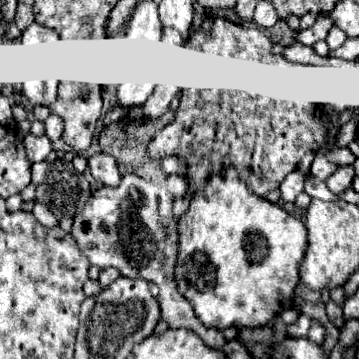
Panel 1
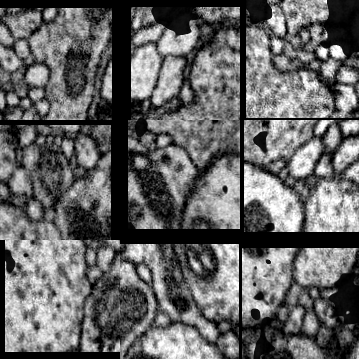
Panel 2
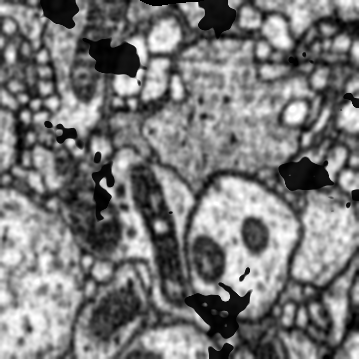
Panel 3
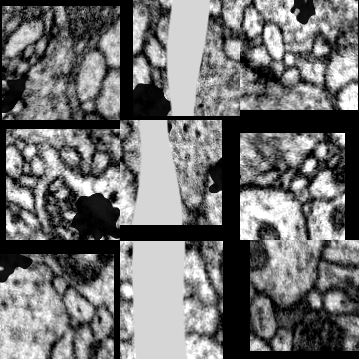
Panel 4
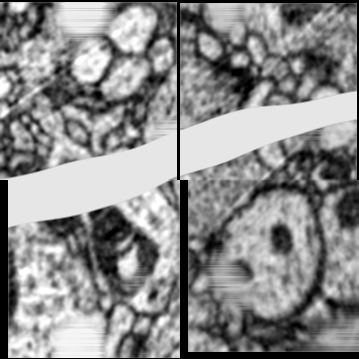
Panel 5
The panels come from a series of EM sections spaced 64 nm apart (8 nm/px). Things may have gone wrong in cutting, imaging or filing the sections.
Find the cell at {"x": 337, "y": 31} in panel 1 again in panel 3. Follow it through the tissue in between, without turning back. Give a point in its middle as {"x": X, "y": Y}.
{"x": 342, "y": 42}

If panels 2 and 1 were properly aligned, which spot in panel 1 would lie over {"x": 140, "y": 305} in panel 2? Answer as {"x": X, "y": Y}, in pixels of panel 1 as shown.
{"x": 138, "y": 319}

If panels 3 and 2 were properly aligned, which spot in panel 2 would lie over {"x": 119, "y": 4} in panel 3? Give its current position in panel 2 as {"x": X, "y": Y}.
{"x": 107, "y": 15}

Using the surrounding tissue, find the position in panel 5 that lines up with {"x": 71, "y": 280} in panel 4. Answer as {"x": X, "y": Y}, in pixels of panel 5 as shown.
{"x": 116, "y": 292}

